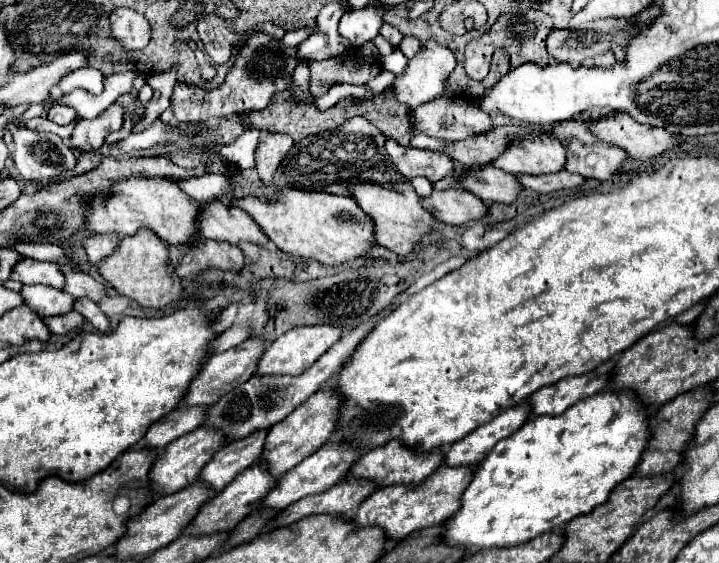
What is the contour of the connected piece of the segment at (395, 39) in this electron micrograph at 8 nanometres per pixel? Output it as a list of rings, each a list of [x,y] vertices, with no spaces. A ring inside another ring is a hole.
[[[383,24],[383,28],[381,28],[381,36],[385,38],[385,40],[389,40],[395,48],[401,44],[401,40],[403,40],[403,36],[401,36],[401,32],[397,30],[397,28],[393,28],[391,24]]]

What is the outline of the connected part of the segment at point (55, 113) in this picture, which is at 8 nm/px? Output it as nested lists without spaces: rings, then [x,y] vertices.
[[[57,104],[57,106],[53,106],[53,108],[49,110],[47,118],[53,120],[53,122],[57,122],[57,124],[61,124],[61,126],[65,126],[65,124],[69,124],[69,122],[65,122],[65,120],[77,120],[77,112],[75,112],[75,108],[71,108],[71,106]]]

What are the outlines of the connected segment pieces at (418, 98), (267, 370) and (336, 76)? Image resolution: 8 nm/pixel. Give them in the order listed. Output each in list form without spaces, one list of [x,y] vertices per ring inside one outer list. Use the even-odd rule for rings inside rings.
[[[437,42],[423,44],[419,56],[409,60],[405,74],[391,84],[395,98],[409,108],[415,108],[443,96],[443,82],[449,78],[455,64],[455,56],[447,46]]]
[[[309,326],[309,328],[293,328],[289,332],[285,332],[283,336],[279,336],[261,356],[261,360],[257,362],[257,370],[255,376],[299,376],[301,372],[305,372],[331,344],[335,344],[339,340],[341,330],[335,326]]]
[[[351,48],[349,54],[327,58],[323,62],[311,62],[311,92],[313,96],[323,96],[333,84],[367,84],[373,80],[381,68],[373,58],[365,58],[357,48]],[[365,60],[365,66],[355,66]]]

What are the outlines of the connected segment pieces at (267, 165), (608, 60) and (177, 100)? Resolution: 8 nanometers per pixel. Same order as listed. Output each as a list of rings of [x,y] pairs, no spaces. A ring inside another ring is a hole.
[[[265,134],[255,150],[255,168],[259,172],[259,178],[269,184],[273,180],[275,170],[279,168],[281,160],[293,146],[291,136],[287,134]]]
[[[607,52],[603,56],[597,56],[597,58],[589,58],[589,60],[583,62],[583,66],[587,66],[587,68],[591,68],[591,66],[597,66],[597,68],[613,68],[615,64],[617,64],[617,60],[615,60],[615,54],[611,54],[611,52]]]
[[[177,84],[171,96],[171,110],[175,116],[175,122],[205,122],[207,118],[203,112],[207,112],[207,94],[211,90],[203,90],[199,86],[189,84]]]

